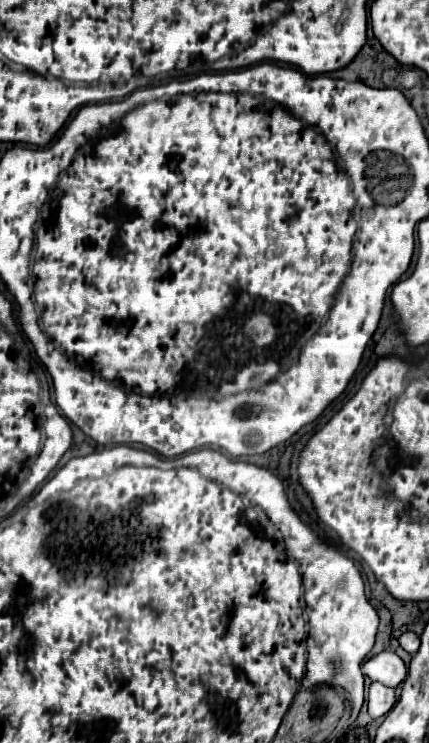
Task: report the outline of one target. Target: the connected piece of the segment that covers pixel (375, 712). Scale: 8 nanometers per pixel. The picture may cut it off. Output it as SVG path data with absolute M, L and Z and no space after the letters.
M372 683L370 693L368 693L368 715L372 719L378 719L386 715L396 703L396 693L394 689L382 685L382 683Z

